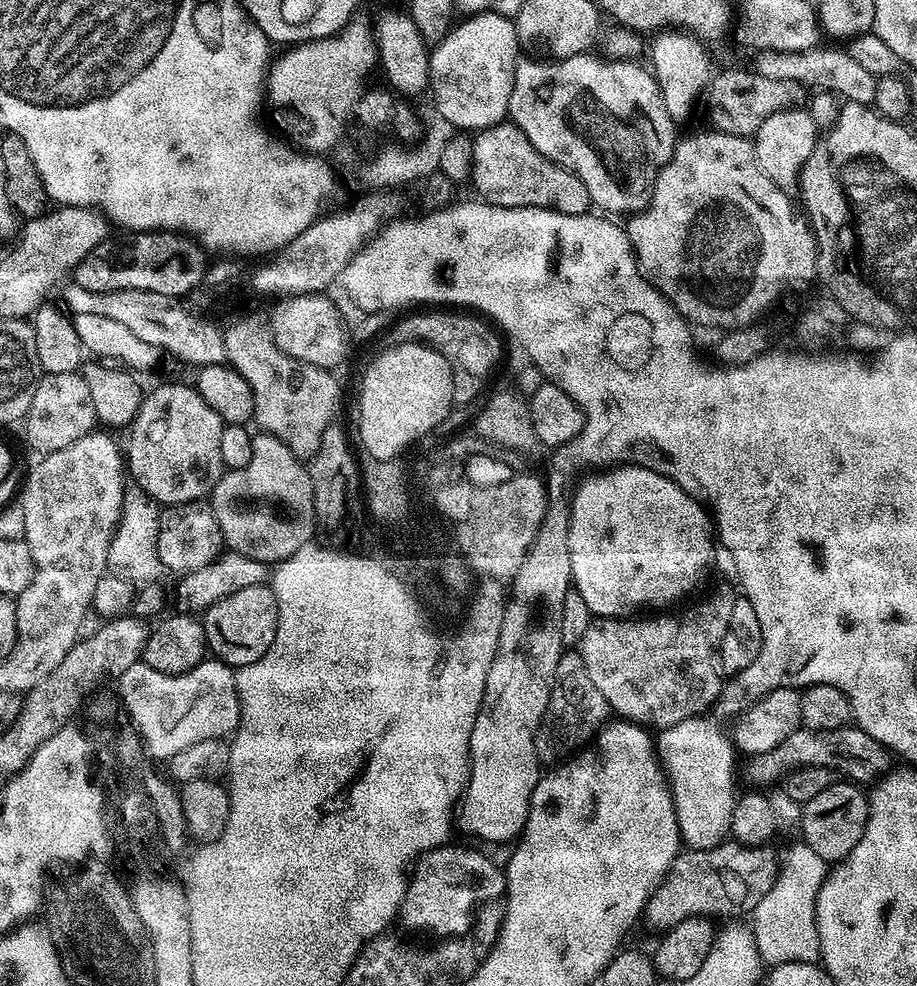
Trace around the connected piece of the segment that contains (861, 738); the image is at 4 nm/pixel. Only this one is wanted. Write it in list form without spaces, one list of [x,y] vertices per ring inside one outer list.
[[[801,726],[794,734],[790,734],[790,738],[774,746],[774,750],[766,750],[766,754],[758,754],[747,761],[748,780],[752,783],[749,785],[762,786],[758,784],[783,781],[799,768],[828,767],[844,776],[848,775],[845,777],[849,781],[872,782],[889,769],[888,756],[890,757],[889,749],[883,748],[877,740],[870,738],[870,734],[866,734],[858,727],[849,726],[829,732],[813,732],[811,728]]]

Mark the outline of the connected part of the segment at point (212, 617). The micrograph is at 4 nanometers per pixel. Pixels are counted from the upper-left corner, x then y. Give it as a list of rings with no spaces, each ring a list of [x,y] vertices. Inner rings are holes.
[[[267,583],[235,591],[202,612],[208,652],[236,670],[255,666],[258,658],[270,650],[278,630],[278,602]]]

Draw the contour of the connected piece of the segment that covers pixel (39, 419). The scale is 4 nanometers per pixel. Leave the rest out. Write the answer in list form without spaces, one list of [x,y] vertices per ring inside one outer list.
[[[80,372],[70,374],[43,373],[36,382],[34,398],[30,402],[30,410],[23,425],[28,440],[41,453],[57,452],[78,438],[89,436],[97,427],[98,421],[94,414],[94,401],[90,398],[90,386],[86,386]]]

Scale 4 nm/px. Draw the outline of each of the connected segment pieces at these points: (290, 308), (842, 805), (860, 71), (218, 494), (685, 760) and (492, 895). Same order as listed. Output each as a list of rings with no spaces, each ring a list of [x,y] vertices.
[[[324,294],[315,296],[290,296],[279,301],[280,304],[270,315],[274,342],[290,358],[313,364],[319,368],[336,370],[344,360],[350,345],[350,332],[345,326],[336,304]]]
[[[837,782],[828,789],[823,790],[822,794],[817,794],[814,798],[810,798],[802,804],[800,812],[800,832],[803,843],[810,846],[810,850],[814,850],[814,854],[818,854],[818,858],[822,858],[826,862],[839,862],[845,860],[850,850],[854,850],[854,846],[858,846],[858,842],[862,838],[862,834],[866,830],[866,822],[868,821],[868,798],[865,789],[857,786],[852,782]]]
[[[813,46],[793,52],[757,51],[754,70],[766,78],[786,78],[790,82],[803,84],[808,90],[830,92],[854,104],[871,105],[877,77],[872,76],[870,70],[858,66],[858,62],[854,62],[852,55],[843,47],[832,47],[836,48]]]
[[[267,434],[252,437],[254,454],[246,466],[225,471],[210,493],[210,507],[218,526],[224,535],[225,545],[231,551],[256,559],[260,563],[275,566],[280,561],[290,558],[294,550],[302,550],[313,539],[312,531],[317,531],[314,494],[307,467],[301,457],[286,447],[278,438]]]
[[[707,715],[695,716],[669,728],[659,729],[654,740],[656,758],[672,793],[680,838],[689,849],[716,848],[729,839],[738,799],[738,753],[729,733],[720,732],[719,726],[708,719]]]
[[[449,842],[432,848],[415,861],[408,888],[400,903],[399,919],[410,928],[434,932],[440,938],[456,938],[469,931],[474,913],[487,900],[500,900],[504,894],[504,868],[484,852]]]

